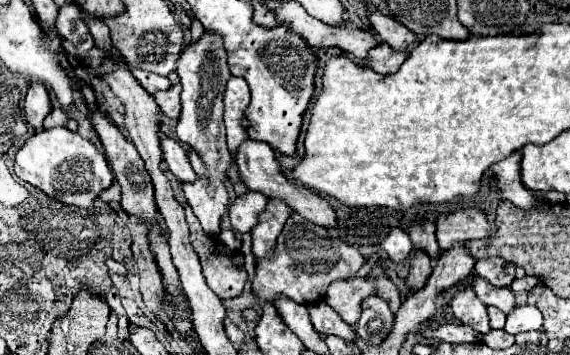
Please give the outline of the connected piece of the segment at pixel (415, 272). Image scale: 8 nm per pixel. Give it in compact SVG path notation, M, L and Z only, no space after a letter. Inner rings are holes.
M415 250L413 252L413 258L411 258L411 270L409 270L409 276L405 278L405 286L409 290L421 290L429 276L431 276L431 258L421 252L421 250Z

